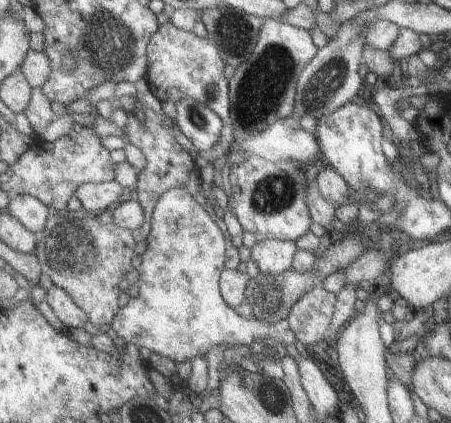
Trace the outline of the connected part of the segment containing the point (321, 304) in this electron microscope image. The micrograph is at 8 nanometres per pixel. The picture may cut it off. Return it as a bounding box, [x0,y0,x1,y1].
[285,285,336,345]

